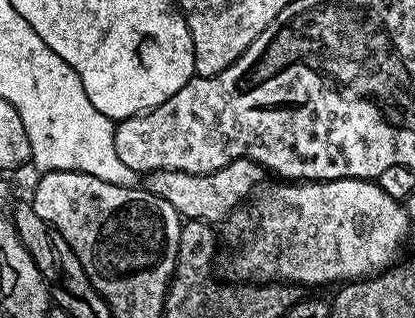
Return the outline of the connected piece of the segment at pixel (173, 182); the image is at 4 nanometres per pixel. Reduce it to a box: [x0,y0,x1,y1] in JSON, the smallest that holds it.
[143,159,263,223]

